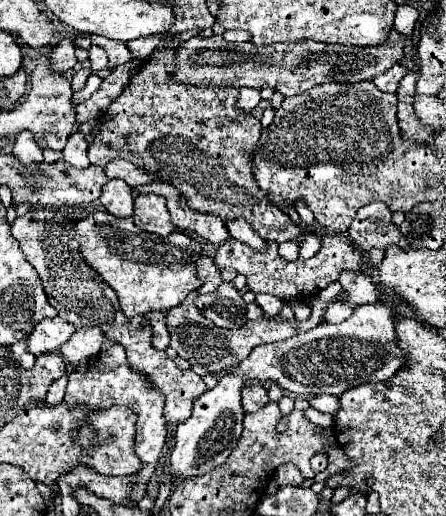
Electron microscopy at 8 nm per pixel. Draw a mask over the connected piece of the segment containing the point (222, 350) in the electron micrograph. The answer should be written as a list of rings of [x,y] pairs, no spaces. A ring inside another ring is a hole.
[[[339,282],[327,286],[325,290],[319,292],[319,304],[311,306],[311,318],[305,322],[293,320],[293,322],[281,322],[279,318],[263,318],[263,320],[249,320],[245,326],[237,328],[237,330],[225,330],[225,328],[217,328],[215,324],[211,324],[207,318],[203,318],[199,314],[199,308],[195,306],[195,296],[197,292],[191,292],[179,306],[171,308],[165,316],[167,320],[167,330],[171,334],[171,348],[175,348],[175,352],[189,360],[191,364],[199,364],[203,366],[209,374],[223,374],[225,370],[237,366],[239,362],[243,362],[251,350],[259,344],[269,344],[269,342],[279,342],[279,340],[287,340],[291,336],[297,336],[301,332],[307,332],[311,328],[315,328],[321,320],[323,320],[323,310],[327,310],[327,306],[333,302],[333,298],[339,292]]]

